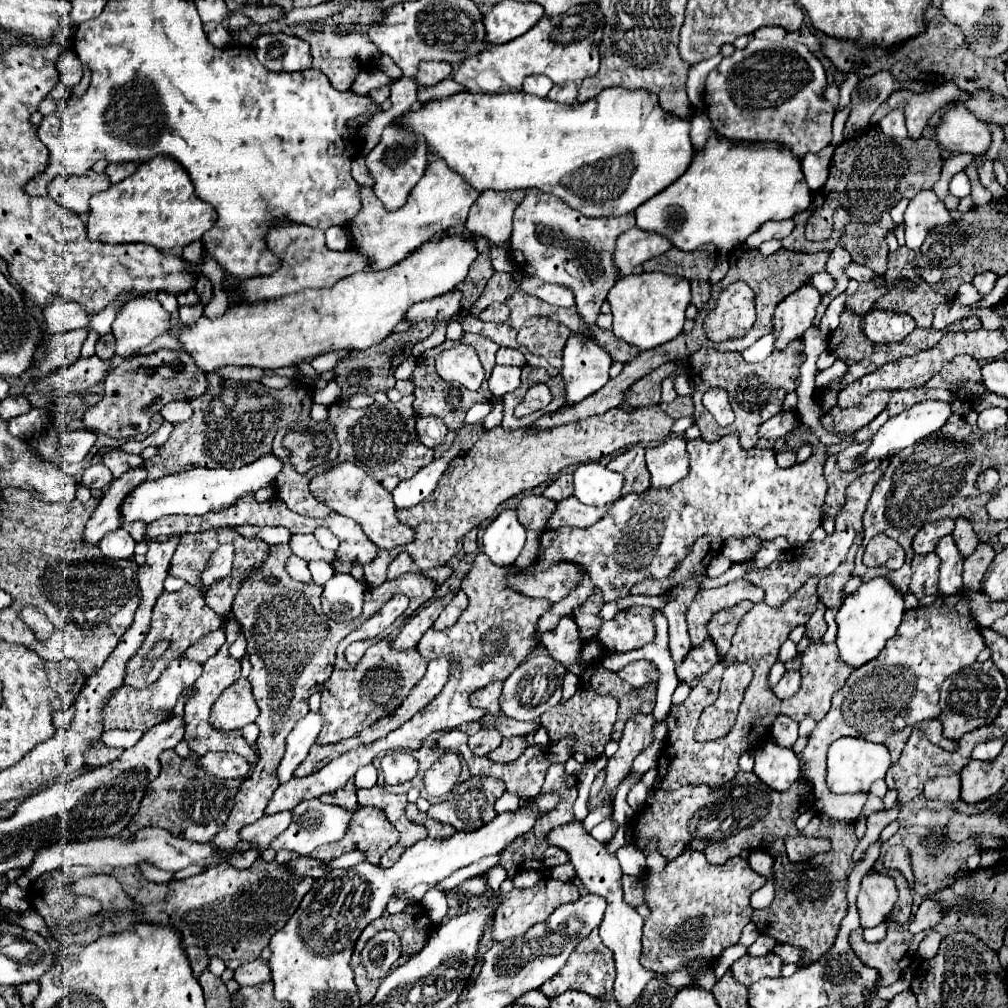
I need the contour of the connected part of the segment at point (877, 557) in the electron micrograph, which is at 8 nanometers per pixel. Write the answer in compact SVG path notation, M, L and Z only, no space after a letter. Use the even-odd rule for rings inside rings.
M877 535L865 547L863 563L867 567L877 567L877 561L905 561L905 551L887 535Z

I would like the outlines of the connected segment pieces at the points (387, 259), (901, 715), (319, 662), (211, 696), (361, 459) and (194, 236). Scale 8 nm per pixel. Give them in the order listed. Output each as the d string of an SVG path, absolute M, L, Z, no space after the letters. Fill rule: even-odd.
M433 159L427 165L425 175L409 193L407 203L397 211L387 211L383 203L373 193L369 193L369 187L361 185L361 209L347 225L353 237L353 249L367 259L367 269L389 269L395 263L403 261L411 251L415 251L423 241L427 241L435 233L443 233L453 227L463 227L467 221L469 207L477 201L477 197L479 193L473 187L469 187L469 183L461 179L461 175L451 171L441 159Z
M963 593L951 595L951 597L939 595L937 601L929 607L917 607L917 609L905 611L905 619L901 621L897 635L885 643L883 651L873 661L869 661L869 663L865 663L853 671L853 675L845 683L845 687L841 687L841 691L837 691L837 695L833 697L831 711L817 723L805 751L799 755L799 759L805 765L803 775L813 783L815 807L819 811L829 813L833 819L855 821L859 817L865 801L867 801L867 795L865 793L833 795L827 789L826 760L829 745L835 739L847 737L847 735L869 739L873 743L885 743L893 733L905 729L907 725L915 725L915 723L921 723L925 719L937 719L941 713L941 709L939 709L939 687L941 687L941 683L949 675L957 673L961 667L969 667L983 649L985 649L984 639L977 629L977 621L969 615L969 605L967 605Z
M269 545L267 557L263 565L257 565L251 575L247 575L241 581L239 593L233 599L233 615L237 623L243 627L243 633L247 637L247 655L251 661L251 675L249 681L253 685L253 695L257 699L257 705L261 709L261 715L257 717L259 725L259 739L257 739L257 751L259 751L259 763L255 765L253 773L249 779L245 779L235 795L235 805L229 813L229 819L225 827L211 839L213 849L219 847L219 851L225 855L233 851L233 847L239 843L239 829L243 825L249 825L257 819L263 817L263 811L273 797L273 791L279 787L277 783L277 763L281 761L281 755L285 753L285 739L293 731L293 727L309 713L307 699L309 695L321 691L321 685L329 679L333 671L333 661L335 661L335 651L339 641L351 633L351 629L357 625L363 625L371 615L377 613L377 609L383 607L393 595L405 593L409 597L409 607L405 611L405 617L409 617L417 607L425 605L433 595L435 595L435 585L431 579L423 577L421 573L407 573L395 581L385 581L377 589L367 589L365 591L365 607L363 615L355 619L355 623L345 625L345 623L335 623L329 621L329 617L323 621L323 611L321 611L321 593L323 589L317 587L313 581L311 583L301 583L295 581L287 575L285 571L285 561L291 555L289 545ZM263 573L277 575L281 583L277 587L267 587L263 581Z
M231 621L225 625L225 633L227 633L227 641L225 645L217 651L217 655L213 655L211 659L207 659L207 663L203 665L203 675L197 679L197 683L193 685L195 689L195 695L191 695L185 703L185 741L189 745L189 749L197 755L205 755L209 751L231 751L231 753L239 753L243 759L247 759L247 763L255 763L255 751L251 745L245 743L245 739L241 737L241 731L219 731L215 729L211 723L209 723L209 715L211 715L211 707L213 703L221 697L221 693L231 685L235 683L239 677L241 677L241 661L233 659L229 655L229 647L231 643L237 639L237 633L239 633L239 627L237 623Z
M405 395L397 403L369 405L365 409L351 409L345 403L331 405L327 423L333 427L335 439L341 445L335 463L339 461L357 463L367 475L371 475L379 483L391 475L399 479L411 479L421 467L429 465L433 461L433 449L415 441L417 415L411 407L413 399L415 399L413 395Z
M157 155L151 161L145 161L137 167L137 171L127 177L125 181L119 181L117 185L111 185L107 191L93 195L89 199L89 221L87 221L87 237L91 241L105 241L105 243L147 243L161 251L171 249L183 249L191 241L197 241L207 233L217 221L215 209L201 201L195 195L195 187L187 175L187 171L169 155Z

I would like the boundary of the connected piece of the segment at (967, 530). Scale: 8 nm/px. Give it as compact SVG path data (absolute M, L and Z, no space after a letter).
M959 517L955 521L953 539L957 541L957 547L959 547L959 551L961 551L963 557L971 555L975 551L977 543L979 543L979 539L977 539L977 535L973 531L973 523L969 523L969 519L963 519L963 517Z

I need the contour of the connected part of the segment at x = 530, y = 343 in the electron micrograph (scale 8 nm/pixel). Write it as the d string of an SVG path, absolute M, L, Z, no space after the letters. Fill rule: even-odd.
M531 317L517 333L517 343L527 347L529 353L547 359L553 367L561 367L561 351L569 329L551 321L549 317Z

